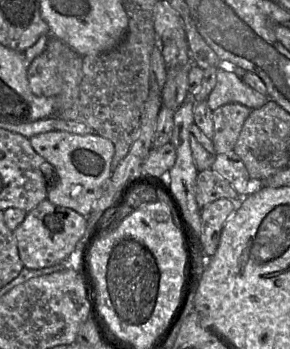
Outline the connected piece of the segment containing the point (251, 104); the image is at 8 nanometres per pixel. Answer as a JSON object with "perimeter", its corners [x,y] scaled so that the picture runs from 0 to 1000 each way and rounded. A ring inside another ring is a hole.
{"perimeter":[[[748,195],[748,235],[717,272],[710,292],[731,318],[779,298],[831,298],[862,312],[886,312],[928,289],[921,272],[903,272],[855,244],[807,206]]]}

